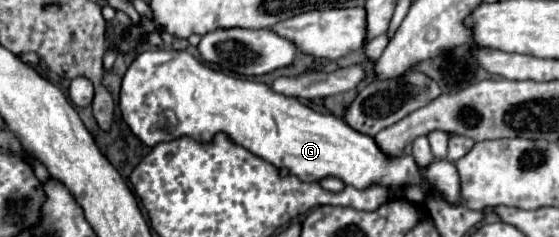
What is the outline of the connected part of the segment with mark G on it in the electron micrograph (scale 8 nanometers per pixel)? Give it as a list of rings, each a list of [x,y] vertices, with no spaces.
[[[159,48],[141,52],[123,76],[119,108],[127,126],[149,148],[181,136],[209,144],[223,132],[231,142],[237,142],[237,146],[245,146],[245,150],[277,168],[289,168],[289,172],[303,182],[337,176],[359,190],[373,182],[381,186],[415,182],[421,188],[429,182],[449,202],[461,202],[459,176],[453,162],[435,160],[427,170],[417,170],[413,156],[387,158],[371,136],[349,128],[341,118],[319,114],[297,98],[273,92],[263,82],[239,80],[213,70],[189,52]]]

